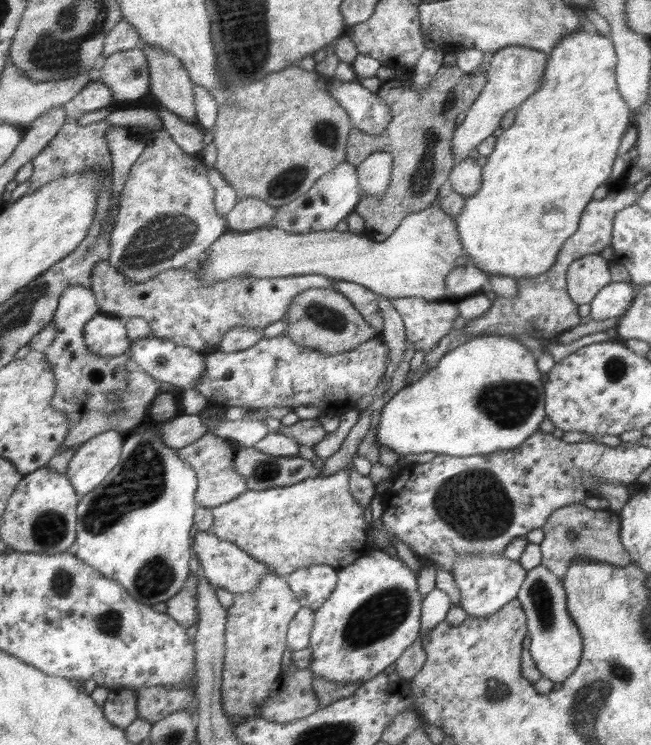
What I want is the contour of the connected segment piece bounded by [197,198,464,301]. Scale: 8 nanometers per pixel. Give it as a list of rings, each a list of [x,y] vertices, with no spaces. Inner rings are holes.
[[[436,198],[430,208],[406,217],[396,232],[382,242],[370,240],[366,234],[335,229],[306,234],[270,226],[248,232],[229,230],[206,250],[207,257],[197,274],[209,284],[237,276],[274,278],[321,274],[356,282],[390,300],[446,299],[446,277],[455,269],[456,258],[463,256],[464,252],[454,218],[443,211],[440,201]]]

